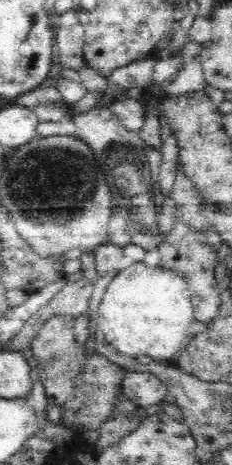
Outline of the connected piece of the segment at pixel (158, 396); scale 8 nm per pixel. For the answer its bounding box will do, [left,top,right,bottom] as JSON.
[122,371,171,408]

